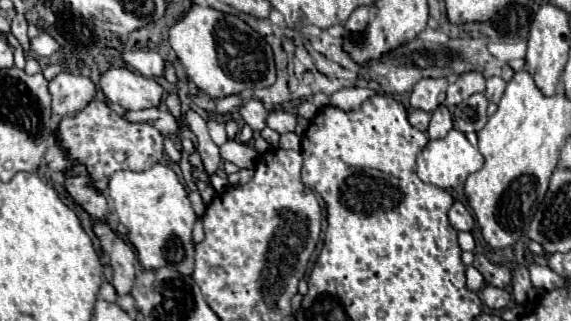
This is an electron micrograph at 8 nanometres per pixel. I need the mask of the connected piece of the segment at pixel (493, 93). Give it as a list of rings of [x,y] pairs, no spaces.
[[[490,77],[486,79],[486,91],[484,91],[484,97],[492,103],[500,103],[500,97],[504,93],[504,87],[506,87],[506,81],[502,77]]]

